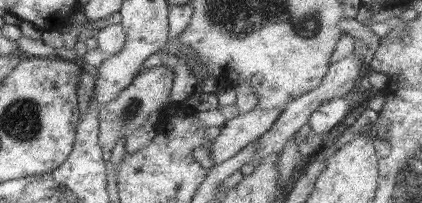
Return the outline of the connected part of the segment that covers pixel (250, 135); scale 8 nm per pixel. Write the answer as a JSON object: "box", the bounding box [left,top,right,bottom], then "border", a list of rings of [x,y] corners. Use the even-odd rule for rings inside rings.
{"box":[209,107,280,165],"border":[[[256,107],[252,112],[239,114],[238,117],[228,120],[221,126],[217,138],[213,139],[209,149],[211,160],[218,165],[234,157],[248,143],[255,142],[274,127],[278,117],[280,111]]]}

